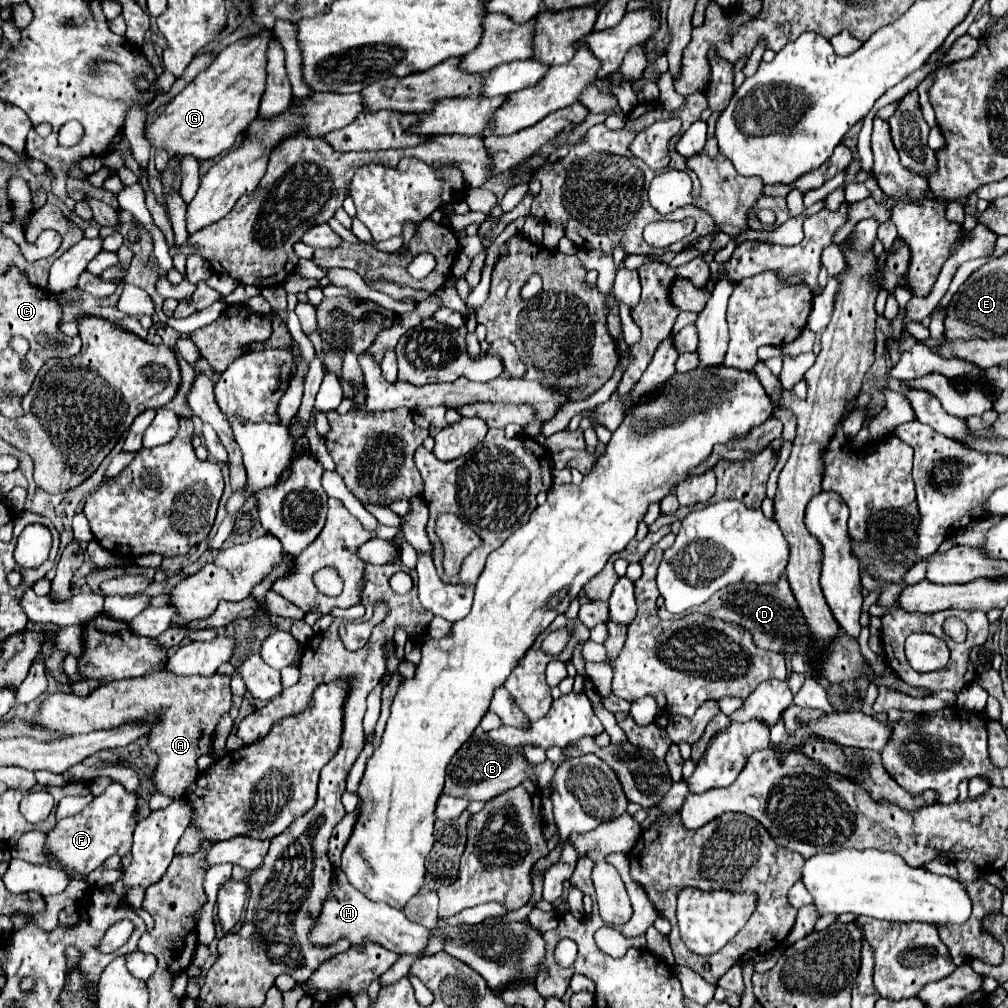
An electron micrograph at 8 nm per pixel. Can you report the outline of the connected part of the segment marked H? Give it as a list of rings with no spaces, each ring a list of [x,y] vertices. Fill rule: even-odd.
[[[336,872],[330,900],[326,900],[326,906],[322,908],[320,920],[310,934],[310,940],[314,944],[326,946],[340,938],[348,938],[352,944],[358,944],[364,940],[374,940],[374,942],[382,944],[384,948],[396,952],[398,956],[406,956],[406,954],[414,956],[414,954],[424,954],[424,950],[430,942],[430,930],[420,924],[410,922],[402,910],[396,910],[382,902],[368,900],[366,896],[362,896],[362,892],[352,888],[352,884],[346,880],[346,876],[342,876],[342,872]]]

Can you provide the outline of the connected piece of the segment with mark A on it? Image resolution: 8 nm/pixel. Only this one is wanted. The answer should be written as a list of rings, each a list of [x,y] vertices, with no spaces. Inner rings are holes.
[[[158,668],[142,678],[130,678],[130,680],[116,680],[106,686],[96,688],[86,700],[78,698],[72,692],[56,692],[48,696],[40,704],[40,716],[36,718],[36,724],[44,726],[46,730],[64,732],[64,734],[88,734],[94,730],[110,730],[120,728],[124,724],[150,724],[150,732],[146,734],[148,746],[158,754],[160,764],[156,766],[152,774],[152,784],[158,794],[170,796],[170,798],[184,798],[188,786],[198,778],[200,770],[196,766],[196,760],[204,754],[212,752],[212,736],[216,730],[216,724],[220,716],[228,714],[232,708],[232,694],[230,694],[230,680],[232,676],[214,674],[214,676],[178,676],[174,672],[168,672],[166,668]]]

